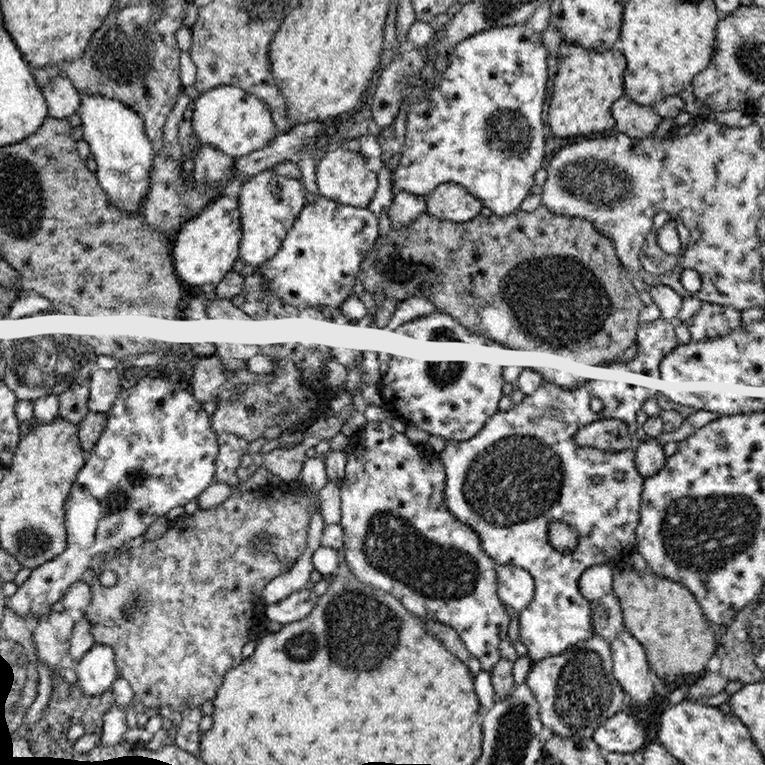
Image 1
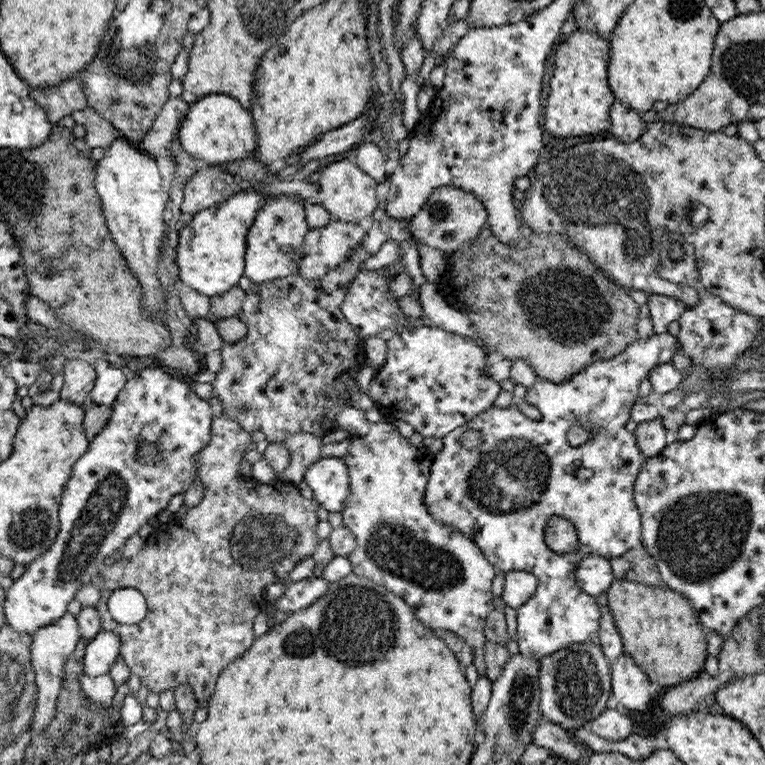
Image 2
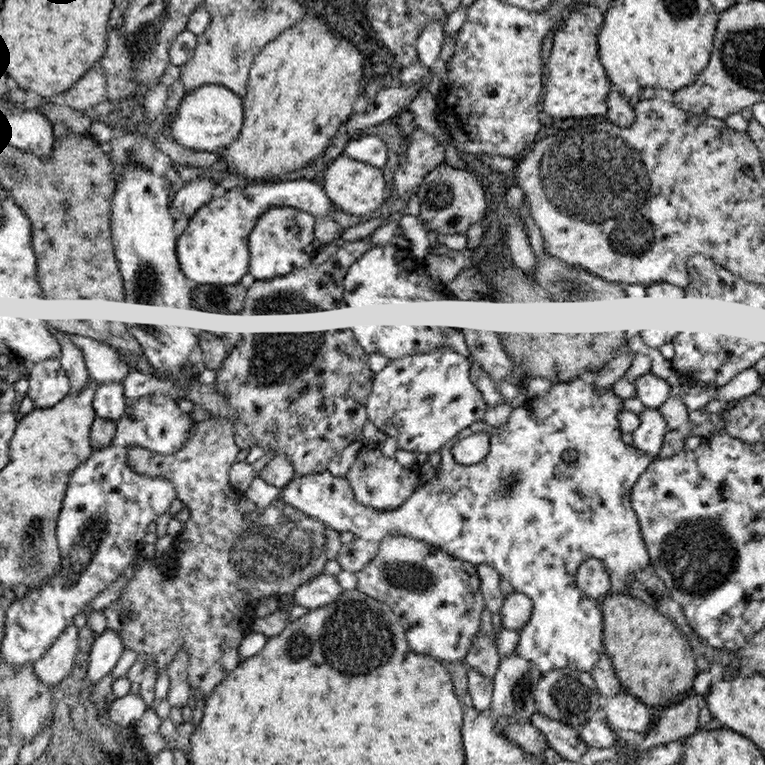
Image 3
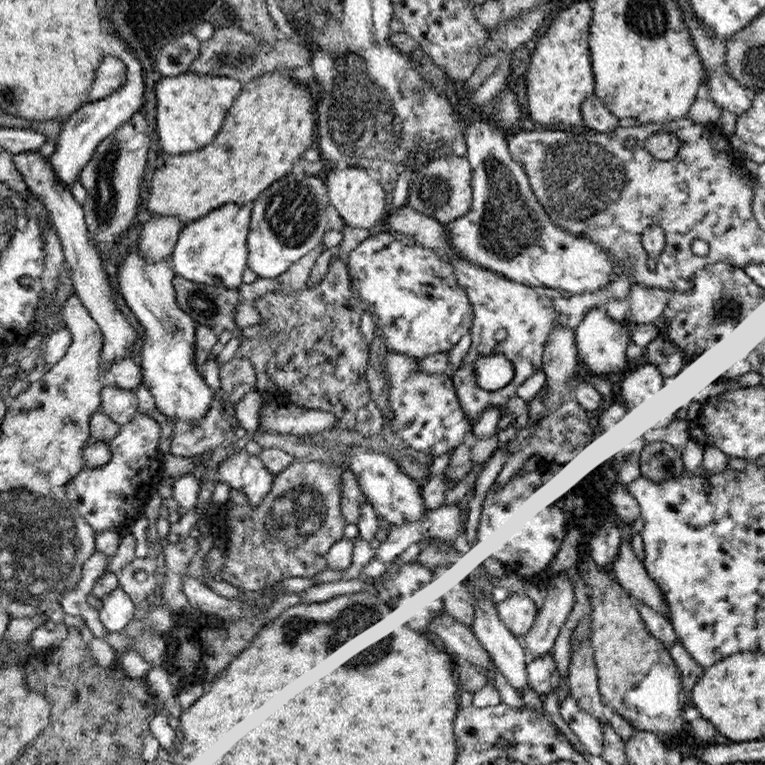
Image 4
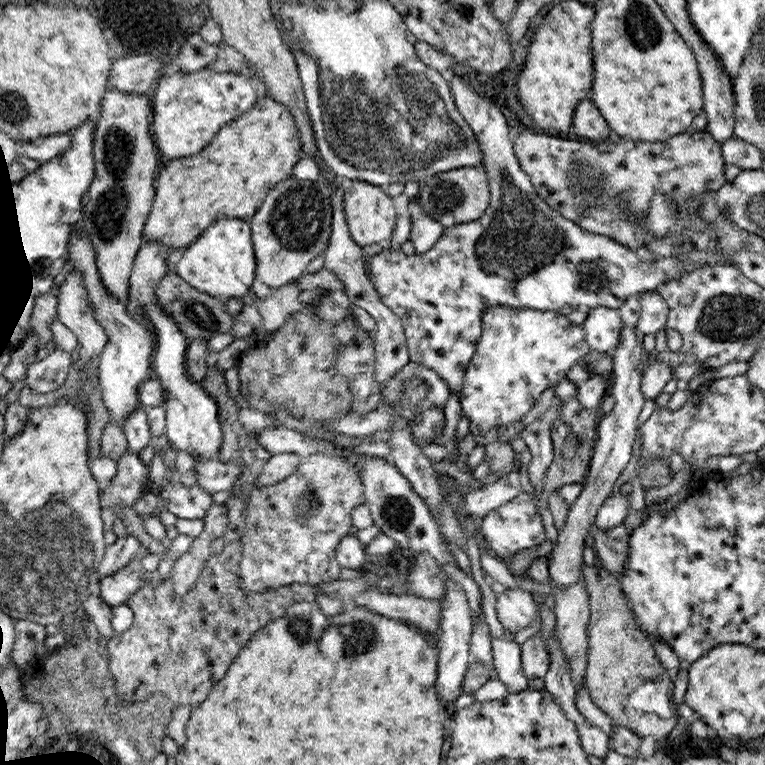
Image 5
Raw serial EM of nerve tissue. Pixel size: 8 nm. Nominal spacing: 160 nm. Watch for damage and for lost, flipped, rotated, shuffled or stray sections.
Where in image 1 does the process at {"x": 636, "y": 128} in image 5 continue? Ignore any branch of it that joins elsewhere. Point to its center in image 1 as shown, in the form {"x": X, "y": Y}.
{"x": 670, "y": 29}

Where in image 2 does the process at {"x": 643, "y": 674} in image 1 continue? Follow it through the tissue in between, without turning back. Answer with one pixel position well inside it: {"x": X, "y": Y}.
{"x": 632, "y": 690}

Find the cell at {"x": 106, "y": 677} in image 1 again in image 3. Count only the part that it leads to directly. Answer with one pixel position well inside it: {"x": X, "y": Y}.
{"x": 107, "y": 648}

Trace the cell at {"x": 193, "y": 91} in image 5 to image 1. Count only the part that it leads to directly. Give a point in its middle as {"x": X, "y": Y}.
{"x": 237, "y": 123}

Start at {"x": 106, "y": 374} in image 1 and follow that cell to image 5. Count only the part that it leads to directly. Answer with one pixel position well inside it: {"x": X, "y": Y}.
{"x": 136, "y": 428}

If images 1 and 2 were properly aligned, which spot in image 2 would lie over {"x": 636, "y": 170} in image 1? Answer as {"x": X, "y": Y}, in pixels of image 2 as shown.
{"x": 636, "y": 175}

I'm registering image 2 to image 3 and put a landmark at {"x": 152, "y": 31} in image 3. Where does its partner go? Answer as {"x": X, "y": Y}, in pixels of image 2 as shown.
{"x": 151, "y": 38}

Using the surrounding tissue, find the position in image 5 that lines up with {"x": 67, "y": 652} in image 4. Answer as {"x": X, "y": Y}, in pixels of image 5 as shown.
{"x": 73, "y": 660}

